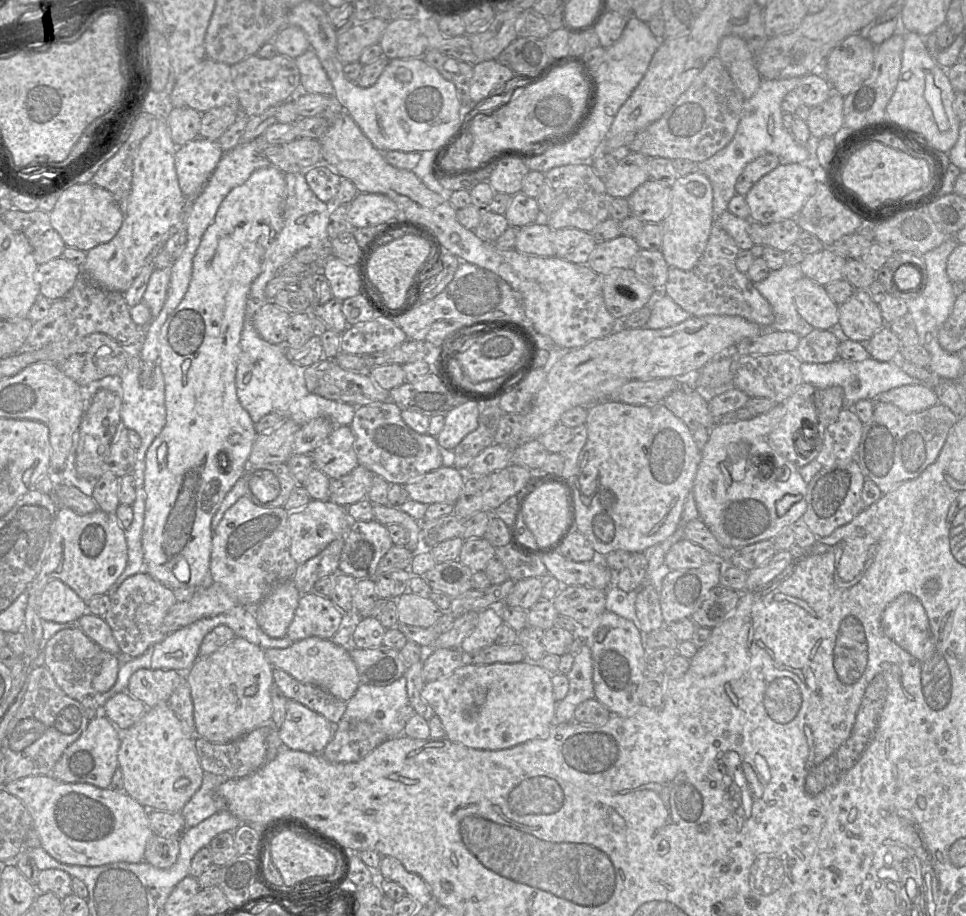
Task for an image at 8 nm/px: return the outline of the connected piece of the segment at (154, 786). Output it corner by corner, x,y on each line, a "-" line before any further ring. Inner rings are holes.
168,703
148,708
129,729
121,731
118,767
123,774
125,792
148,810
181,812
186,803
201,787
205,771
202,769
195,748
195,736
184,731

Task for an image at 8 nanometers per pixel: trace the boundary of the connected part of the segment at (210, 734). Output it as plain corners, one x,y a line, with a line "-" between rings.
235,637
212,654
199,657
185,673
193,702
196,736
223,744
269,724
273,669
264,649
242,637

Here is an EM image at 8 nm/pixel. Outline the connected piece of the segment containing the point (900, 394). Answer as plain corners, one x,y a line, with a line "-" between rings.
924,384
899,386
880,393
877,399
895,405
904,413
920,412
938,403
935,392

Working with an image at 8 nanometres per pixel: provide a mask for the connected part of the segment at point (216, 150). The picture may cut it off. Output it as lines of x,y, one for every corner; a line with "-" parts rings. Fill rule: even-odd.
197,137
177,147
175,169
186,198
197,196
218,165
224,152
217,141

